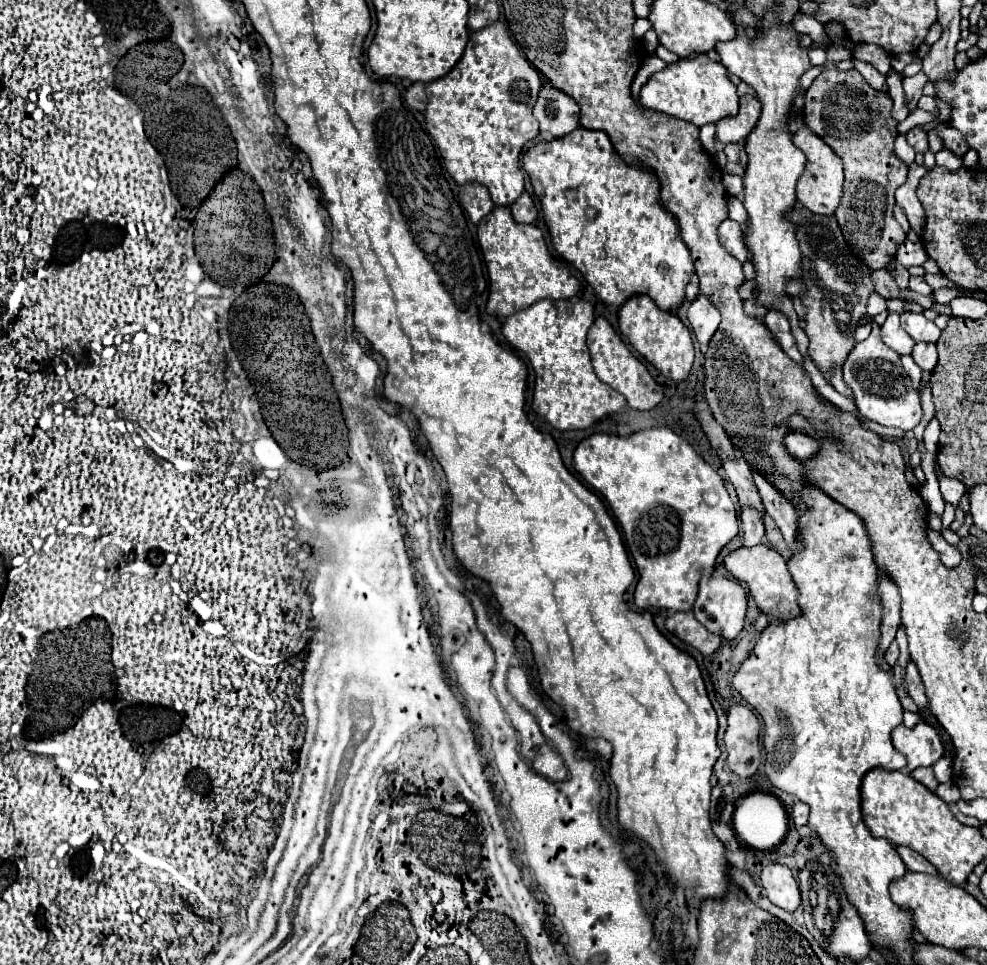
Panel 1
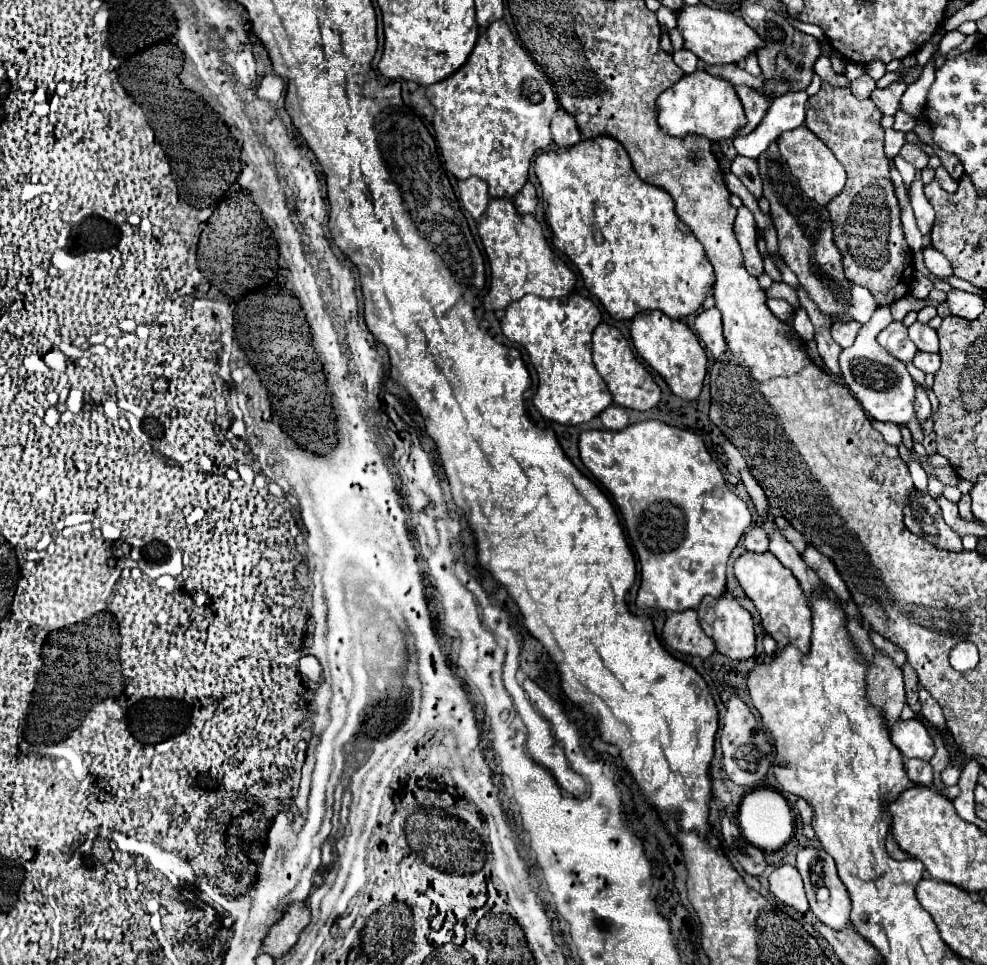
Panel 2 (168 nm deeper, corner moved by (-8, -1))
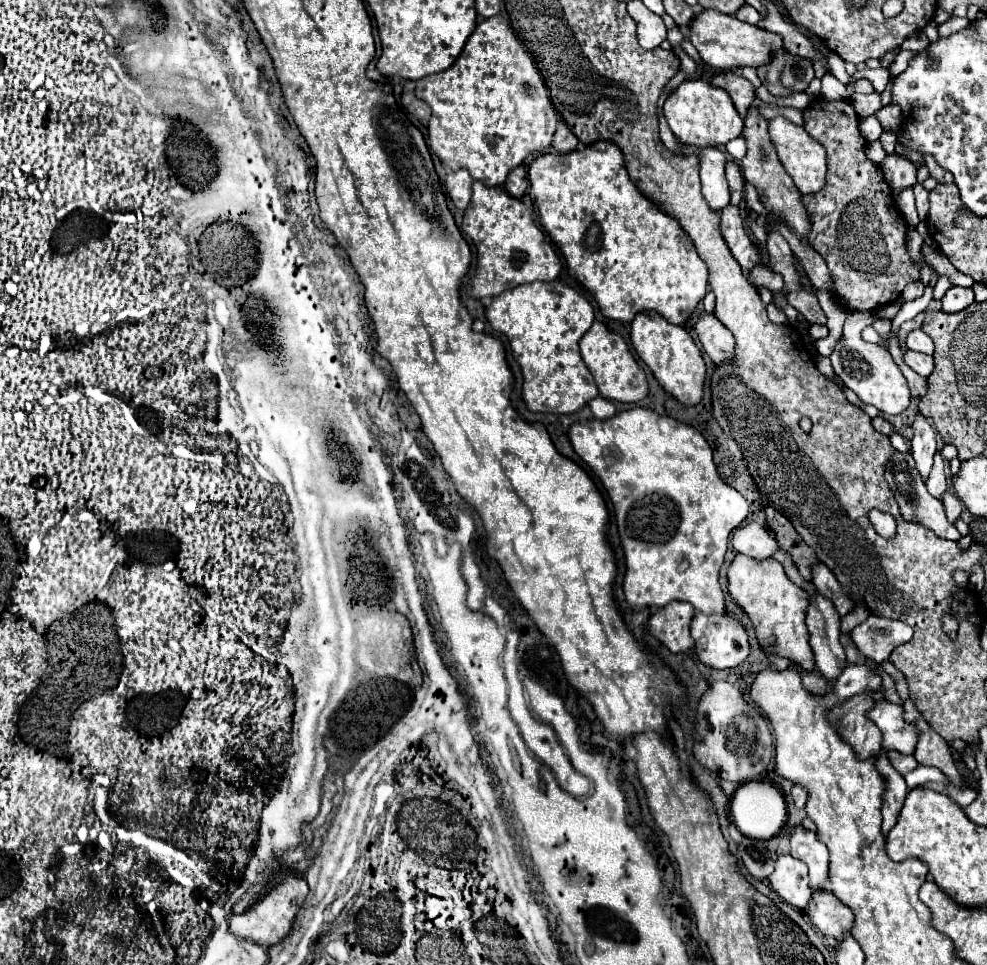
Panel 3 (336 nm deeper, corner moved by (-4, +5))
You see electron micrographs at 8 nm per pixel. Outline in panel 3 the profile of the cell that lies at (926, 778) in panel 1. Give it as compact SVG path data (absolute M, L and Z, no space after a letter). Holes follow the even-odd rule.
M891 750L891 752L887 752L887 758L889 758L889 762L891 762L891 766L901 774L901 776L905 776L907 772L911 772L911 770L915 770L917 766L919 766L919 762L913 758L913 756L907 756L907 754L899 754L899 752L895 752L895 750Z

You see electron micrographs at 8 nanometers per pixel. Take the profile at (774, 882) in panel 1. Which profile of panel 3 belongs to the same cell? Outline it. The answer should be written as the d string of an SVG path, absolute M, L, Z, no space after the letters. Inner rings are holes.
M779 856L775 862L775 872L769 876L769 886L791 906L803 910L809 904L811 890L805 864L793 856Z

